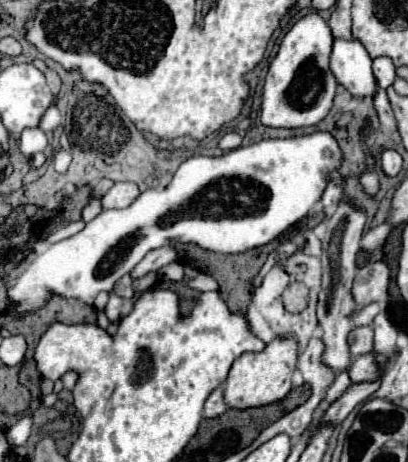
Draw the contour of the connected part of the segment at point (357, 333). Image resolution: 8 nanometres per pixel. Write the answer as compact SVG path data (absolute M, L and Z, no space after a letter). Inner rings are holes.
M356 327L352 329L352 335L348 335L348 343L354 357L368 355L368 351L374 349L374 331L370 327Z

